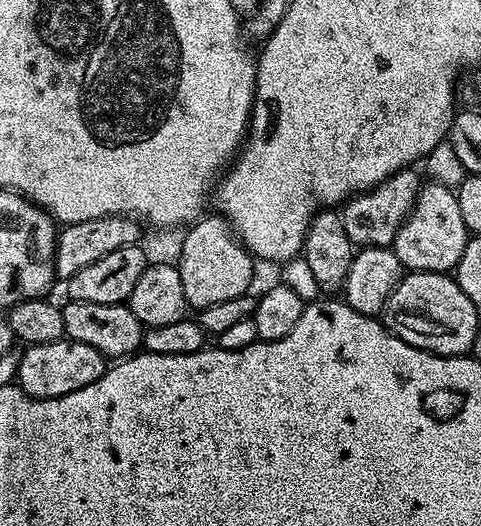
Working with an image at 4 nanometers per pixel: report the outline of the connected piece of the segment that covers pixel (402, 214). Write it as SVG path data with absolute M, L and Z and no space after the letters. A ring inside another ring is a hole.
M416 168L400 170L394 176L390 176L385 182L362 194L355 194L342 206L342 217L345 224L346 236L351 240L353 247L387 246L391 247L396 239L398 228L408 219L408 213L412 211L412 205L420 194L422 179Z

